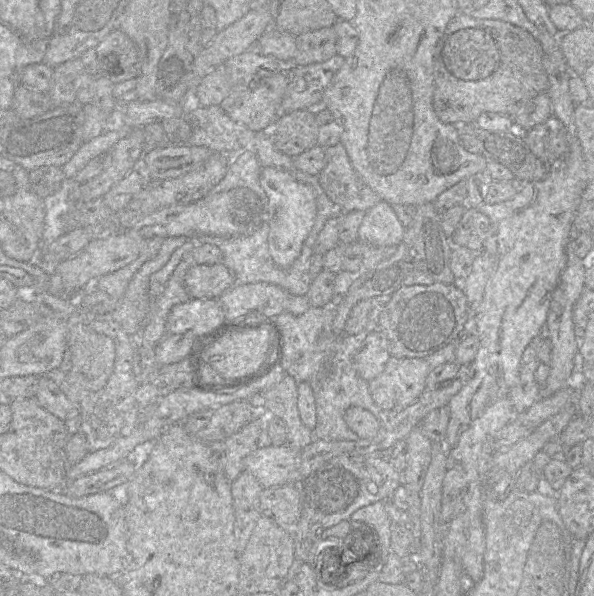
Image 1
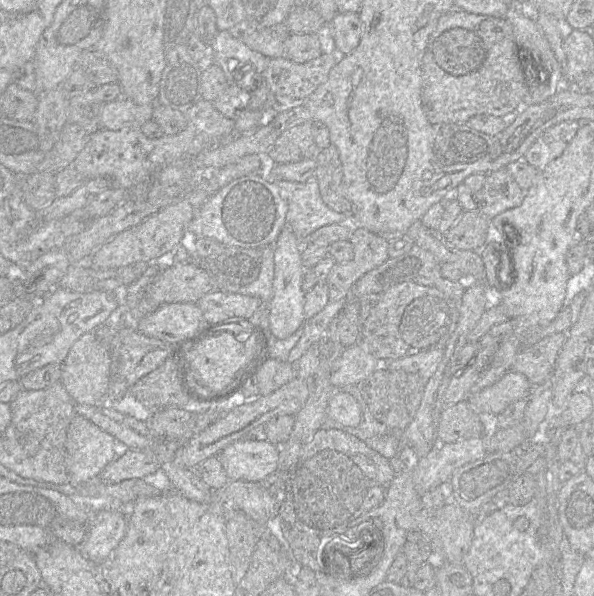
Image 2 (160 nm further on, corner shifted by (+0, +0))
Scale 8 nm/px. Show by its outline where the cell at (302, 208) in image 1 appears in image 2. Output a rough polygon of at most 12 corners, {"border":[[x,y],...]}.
{"border":[[286,224],[273,245],[271,333],[305,322],[302,242]]}

